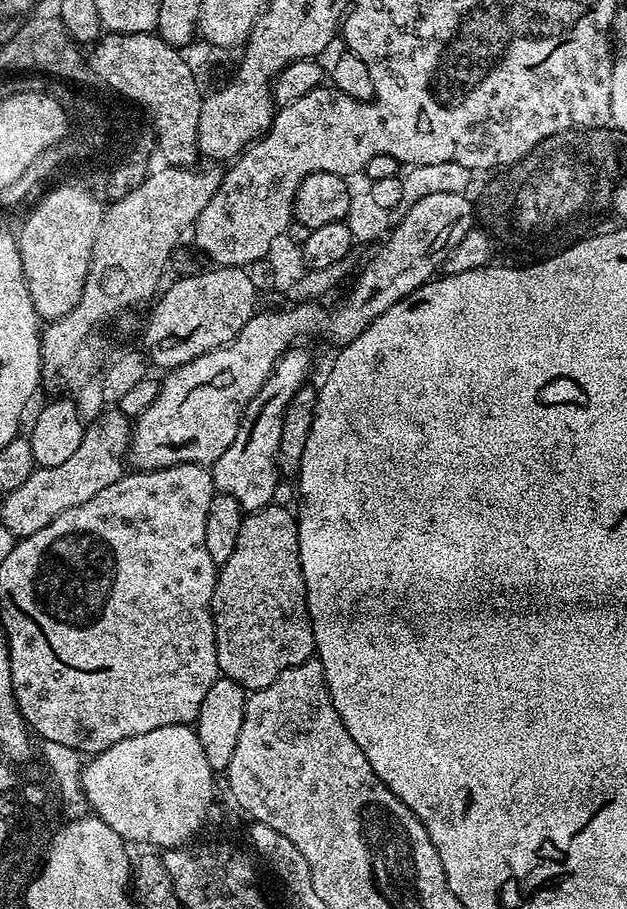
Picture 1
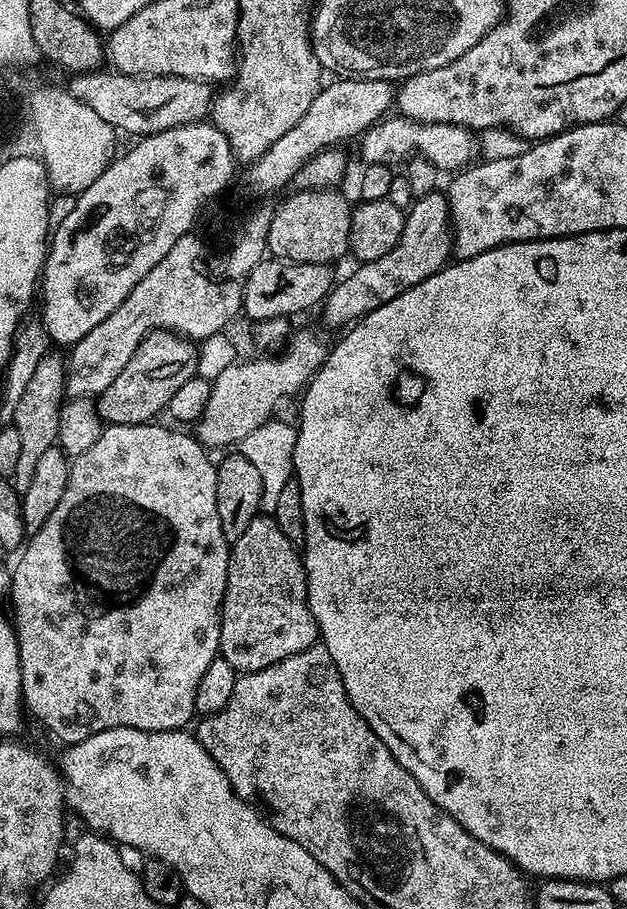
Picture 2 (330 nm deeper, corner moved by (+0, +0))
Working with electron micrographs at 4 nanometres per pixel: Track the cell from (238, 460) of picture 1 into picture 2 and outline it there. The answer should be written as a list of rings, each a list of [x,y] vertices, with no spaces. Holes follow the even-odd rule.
[[[437,190],[413,199],[412,207],[407,209],[402,228],[402,238],[390,254],[382,258],[363,261],[344,281],[337,283],[323,301],[324,320],[328,324],[351,325],[360,317],[378,310],[386,302],[398,298],[410,286],[418,286],[426,278],[449,263],[452,250],[452,215],[448,213],[448,197]]]

